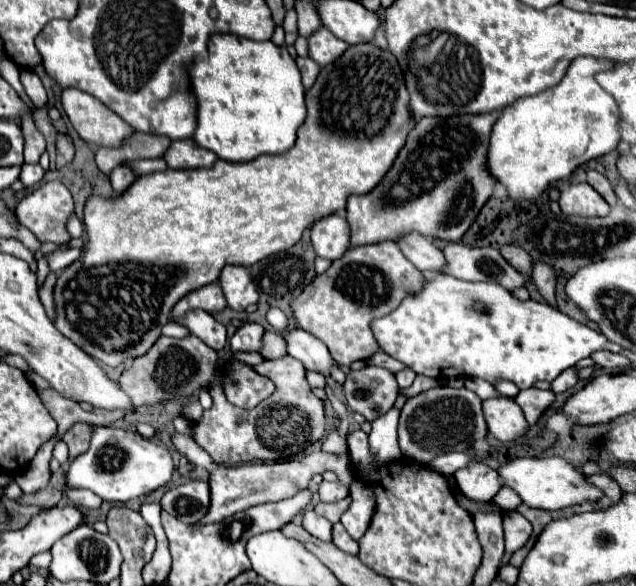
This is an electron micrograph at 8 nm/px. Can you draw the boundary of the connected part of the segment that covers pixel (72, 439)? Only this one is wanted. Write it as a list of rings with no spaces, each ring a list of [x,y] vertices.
[[[75,423],[61,439],[69,447],[69,459],[75,459],[77,455],[81,455],[81,453],[85,453],[89,449],[91,425],[87,425],[87,423]]]

